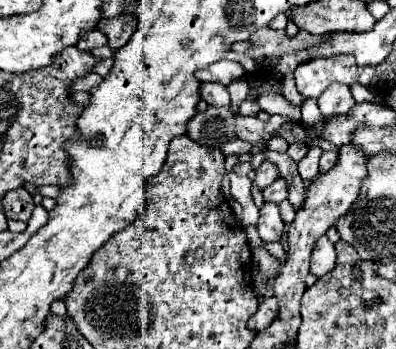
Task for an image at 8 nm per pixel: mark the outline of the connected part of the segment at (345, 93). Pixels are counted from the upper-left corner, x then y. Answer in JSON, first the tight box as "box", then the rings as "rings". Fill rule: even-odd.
{"box":[318,84,356,116],"rings":[[[331,84],[318,98],[318,106],[323,116],[344,115],[356,104],[350,88],[344,84]]]}

